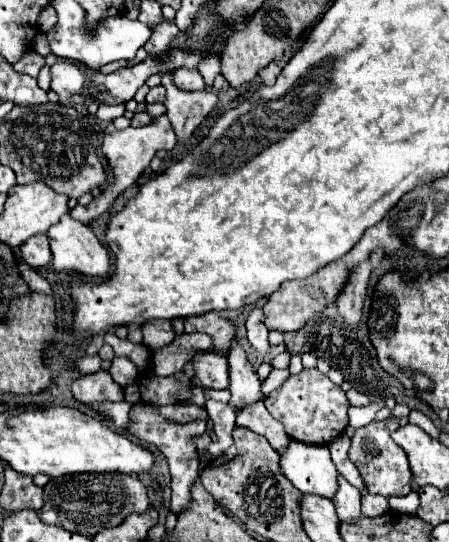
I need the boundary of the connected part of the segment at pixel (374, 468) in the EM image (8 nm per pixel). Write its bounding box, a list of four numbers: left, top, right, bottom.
[350,418,412,498]

